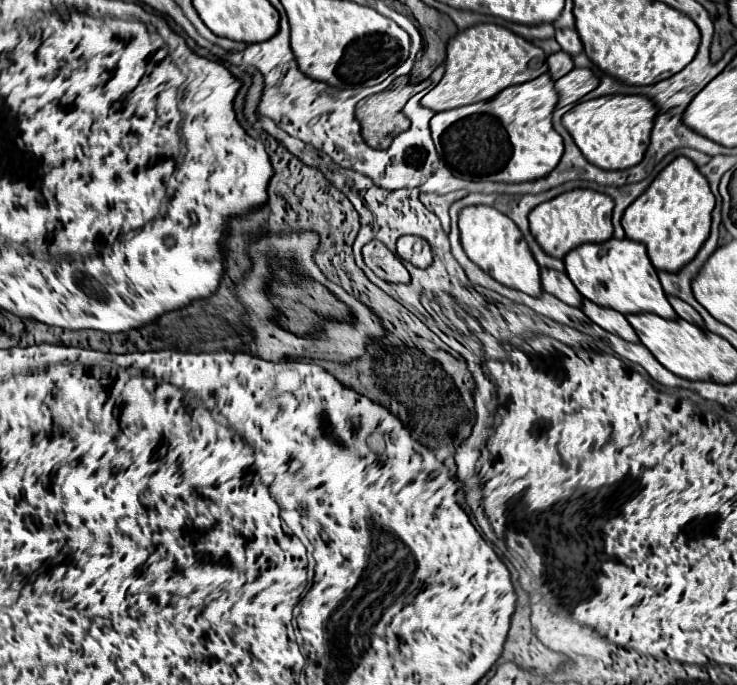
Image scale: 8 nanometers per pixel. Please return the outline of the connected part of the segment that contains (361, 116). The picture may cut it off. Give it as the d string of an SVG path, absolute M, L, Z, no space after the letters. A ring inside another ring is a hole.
M405 83L361 99L355 107L355 117L365 143L373 149L385 149L395 135L407 131L409 119L401 113L403 105L423 89L427 89L425 83Z

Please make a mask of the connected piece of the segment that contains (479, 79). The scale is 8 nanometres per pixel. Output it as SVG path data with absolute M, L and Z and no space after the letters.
M495 23L473 25L455 35L447 45L443 79L421 99L421 105L439 113L461 105L485 101L509 85L519 85L547 73L547 55L521 35Z

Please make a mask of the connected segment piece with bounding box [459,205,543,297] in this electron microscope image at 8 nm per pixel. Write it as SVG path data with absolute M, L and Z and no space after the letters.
M471 205L459 211L459 231L461 231L461 245L467 257L479 265L485 273L489 273L495 281L523 291L527 295L541 295L541 279L539 279L539 265L535 263L521 231L517 225L497 209L489 205Z

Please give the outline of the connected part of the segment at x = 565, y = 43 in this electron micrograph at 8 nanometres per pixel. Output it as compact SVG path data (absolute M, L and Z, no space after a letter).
M557 29L555 39L561 45L561 49L569 55L579 55L583 51L583 43L575 29Z

